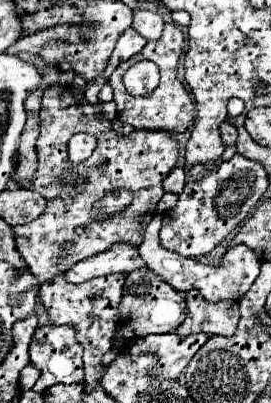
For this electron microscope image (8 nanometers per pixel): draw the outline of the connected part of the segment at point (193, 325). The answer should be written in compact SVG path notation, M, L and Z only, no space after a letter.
M197 290L187 294L187 318L175 330L179 336L189 336L195 332L233 336L239 320L237 302L205 302Z

